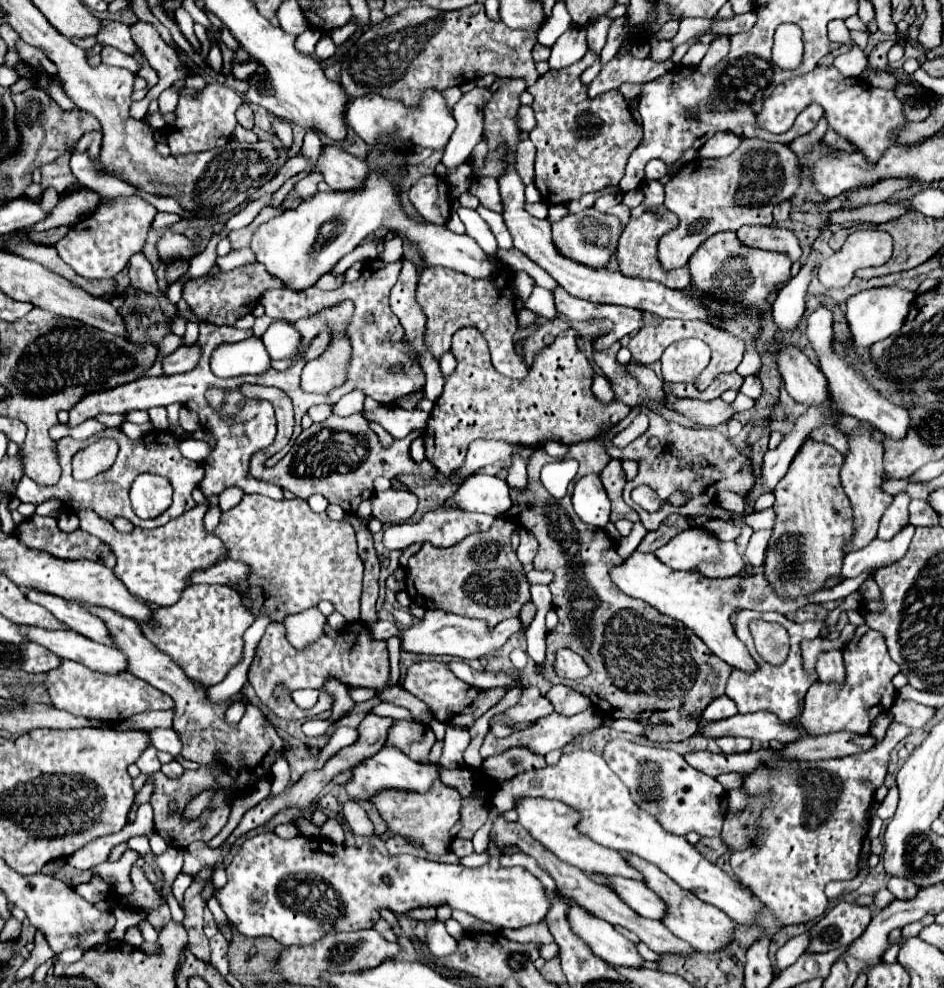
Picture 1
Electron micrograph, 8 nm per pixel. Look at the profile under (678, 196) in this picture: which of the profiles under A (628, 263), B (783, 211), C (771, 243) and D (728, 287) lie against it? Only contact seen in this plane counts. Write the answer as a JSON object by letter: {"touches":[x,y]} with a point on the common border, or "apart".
{"A":{"touches":[666,234]},"B":{"touches":[773,209]},"C":{"touches":[754,225]},"D":{"touches":[707,238]}}

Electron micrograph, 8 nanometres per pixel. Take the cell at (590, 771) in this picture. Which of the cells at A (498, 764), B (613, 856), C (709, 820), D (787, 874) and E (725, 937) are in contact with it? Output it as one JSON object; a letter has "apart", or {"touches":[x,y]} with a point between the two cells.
{"A":{"touches":[524,771]},"B":{"touches":[579,821]},"C":{"touches":[635,802]},"D":{"touches":[752,892]},"E":{"touches":[682,886]}}

